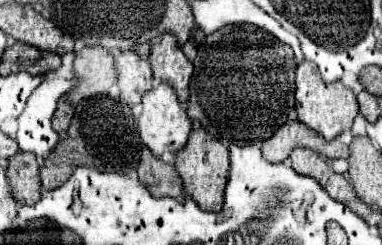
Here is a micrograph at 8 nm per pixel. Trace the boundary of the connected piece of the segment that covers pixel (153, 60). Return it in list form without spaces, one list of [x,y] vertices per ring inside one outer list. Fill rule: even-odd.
[[[163,32],[159,36],[159,40],[151,46],[149,64],[151,64],[151,70],[153,70],[153,78],[169,82],[175,88],[179,102],[187,102],[193,64],[183,54],[183,50],[179,48],[173,34]]]

